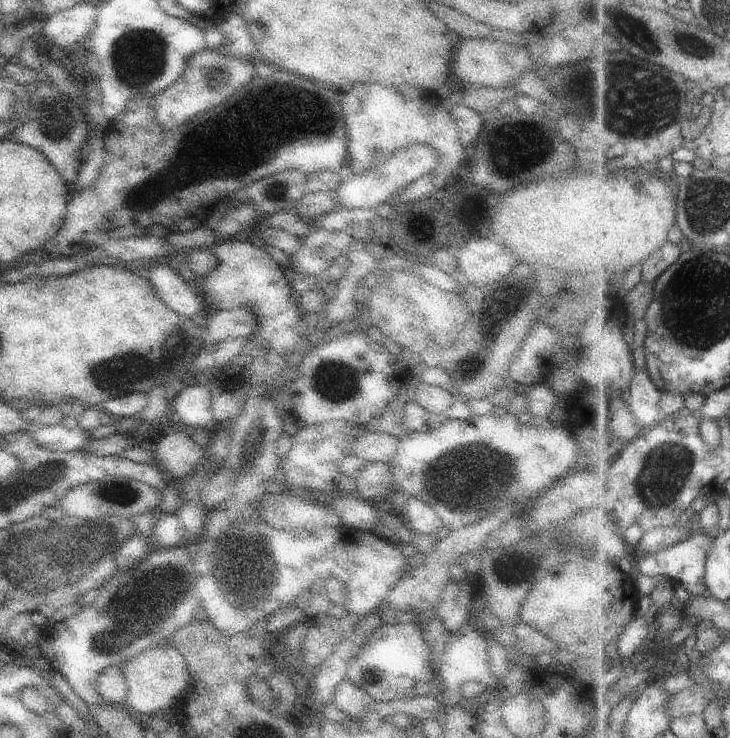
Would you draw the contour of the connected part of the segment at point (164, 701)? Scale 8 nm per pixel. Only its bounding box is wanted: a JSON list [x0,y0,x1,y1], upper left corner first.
[122,641,189,718]

